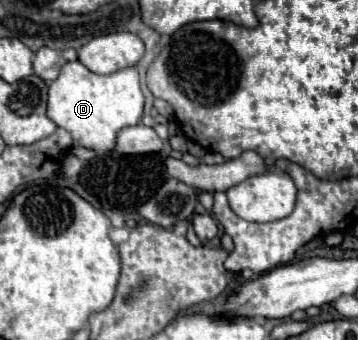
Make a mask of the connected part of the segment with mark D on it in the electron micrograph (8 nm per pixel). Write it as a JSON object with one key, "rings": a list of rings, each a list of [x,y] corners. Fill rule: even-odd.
{"rings":[[[67,62],[61,68],[59,78],[49,86],[47,116],[57,126],[65,128],[77,146],[107,152],[115,148],[119,130],[141,122],[143,104],[145,96],[135,68],[123,68],[121,72],[99,76],[89,72],[81,62]]]}

